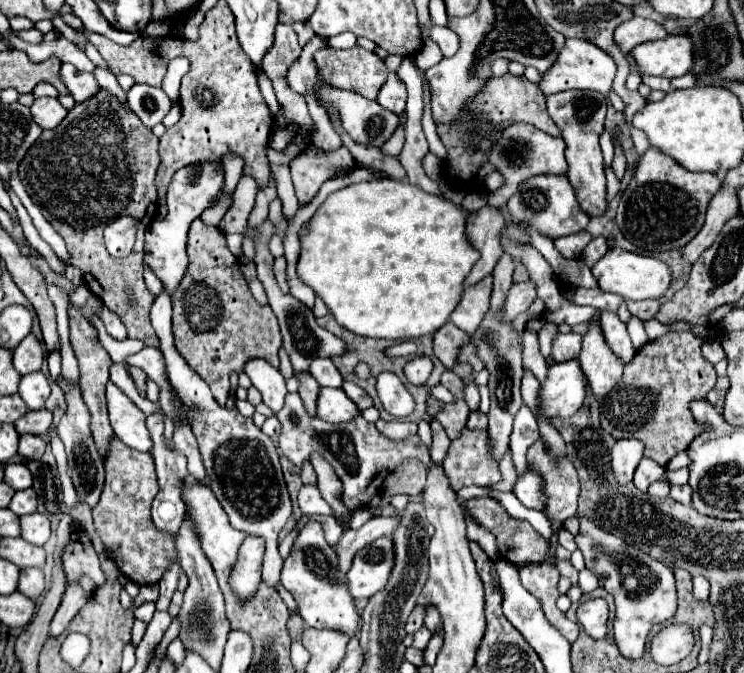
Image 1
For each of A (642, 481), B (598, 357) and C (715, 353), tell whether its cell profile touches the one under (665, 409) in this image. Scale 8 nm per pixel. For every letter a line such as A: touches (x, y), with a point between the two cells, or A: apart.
A: touches (654, 461)
B: touches (616, 382)
C: touches (703, 355)

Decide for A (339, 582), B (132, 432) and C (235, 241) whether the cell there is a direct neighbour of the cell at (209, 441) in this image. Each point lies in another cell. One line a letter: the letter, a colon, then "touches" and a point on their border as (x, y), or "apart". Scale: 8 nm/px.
A: touches (280, 570)
B: apart
C: apart

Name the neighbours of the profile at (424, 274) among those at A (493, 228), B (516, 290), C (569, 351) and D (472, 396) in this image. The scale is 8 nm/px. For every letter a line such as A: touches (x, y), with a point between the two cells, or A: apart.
A: touches (473, 246)
B: apart
C: apart
D: apart

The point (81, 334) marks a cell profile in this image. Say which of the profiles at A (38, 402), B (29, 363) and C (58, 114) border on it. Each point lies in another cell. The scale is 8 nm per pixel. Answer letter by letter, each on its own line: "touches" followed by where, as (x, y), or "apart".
A: apart
B: apart
C: apart

